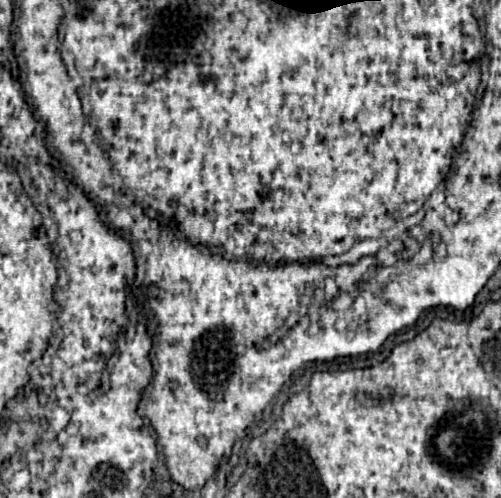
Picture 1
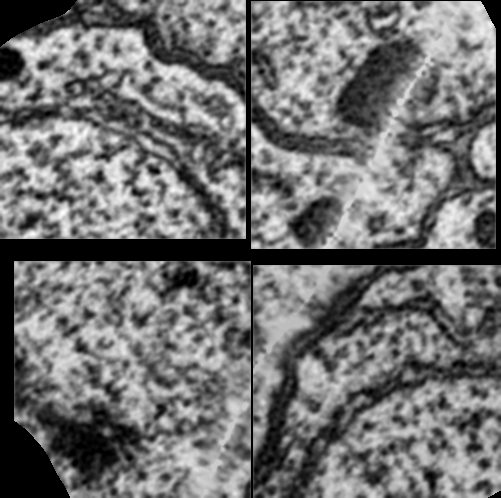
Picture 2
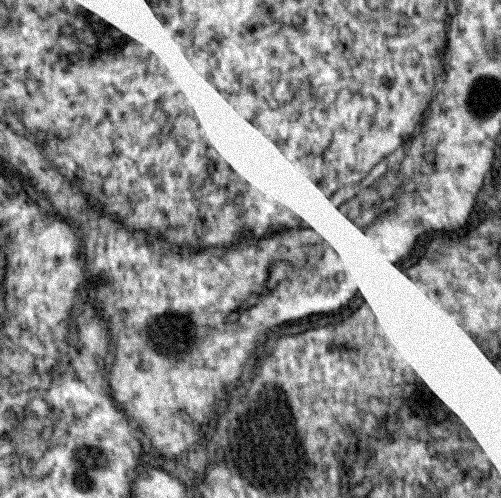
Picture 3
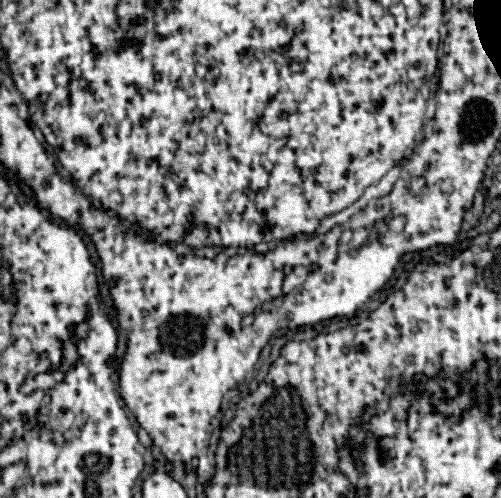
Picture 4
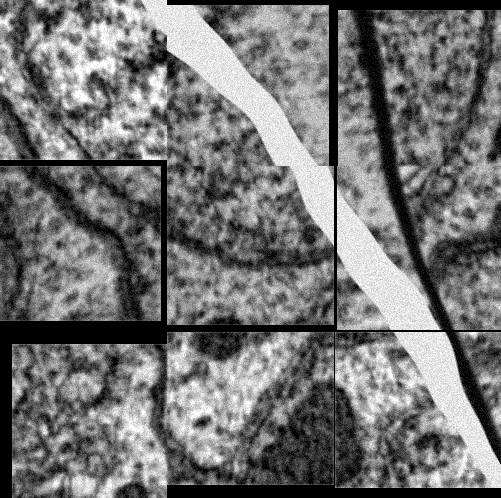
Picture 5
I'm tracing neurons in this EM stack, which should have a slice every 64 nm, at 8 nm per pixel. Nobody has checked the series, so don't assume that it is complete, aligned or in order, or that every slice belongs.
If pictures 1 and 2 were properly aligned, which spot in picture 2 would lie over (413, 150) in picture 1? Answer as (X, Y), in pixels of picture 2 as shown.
(39, 158)

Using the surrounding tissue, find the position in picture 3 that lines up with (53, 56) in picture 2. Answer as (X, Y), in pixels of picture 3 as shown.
(468, 144)

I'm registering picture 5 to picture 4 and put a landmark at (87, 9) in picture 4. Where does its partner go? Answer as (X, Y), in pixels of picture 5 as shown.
(121, 25)

